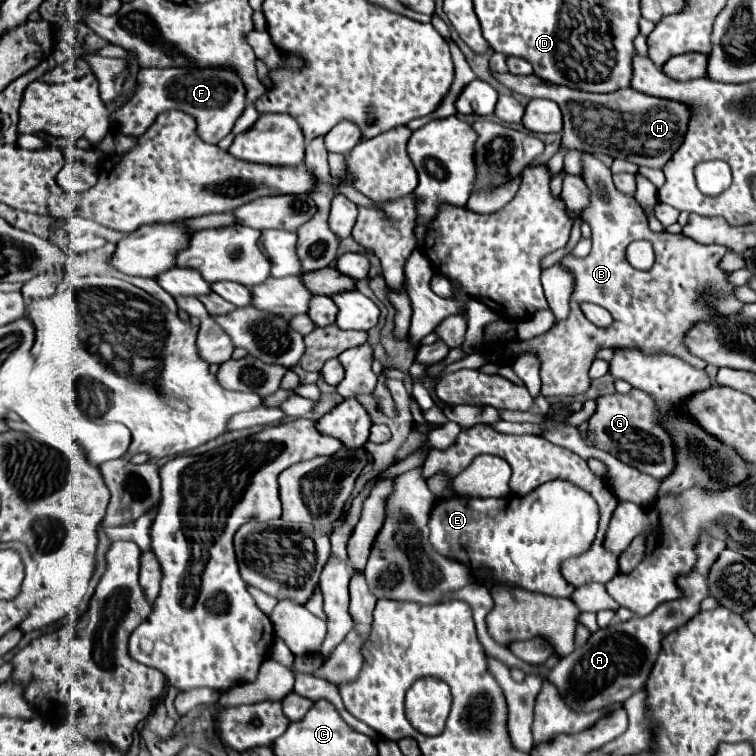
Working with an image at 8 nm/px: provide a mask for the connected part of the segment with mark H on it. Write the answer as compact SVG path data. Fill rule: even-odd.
M494 74L506 88L528 98L546 98L554 100L564 116L562 148L574 148L578 152L590 154L608 154L612 158L630 160L636 166L662 168L670 156L680 148L686 124L688 108L684 104L646 96L634 88L624 88L610 94L590 94L566 86L554 86L538 76L514 76L514 74Z

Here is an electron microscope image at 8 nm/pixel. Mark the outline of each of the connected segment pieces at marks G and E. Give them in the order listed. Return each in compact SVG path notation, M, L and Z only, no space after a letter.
M630 390L628 394L608 394L596 400L596 412L588 420L586 438L596 448L612 454L620 462L662 480L674 468L674 452L670 438L658 424L658 408L654 400L642 390Z
M552 480L532 490L526 496L510 498L470 498L452 496L438 500L430 512L430 544L442 556L464 564L472 574L486 574L480 578L488 590L496 586L516 586L528 592L548 596L570 596L576 588L562 576L562 562L586 550L598 530L598 506L588 492L568 480Z

